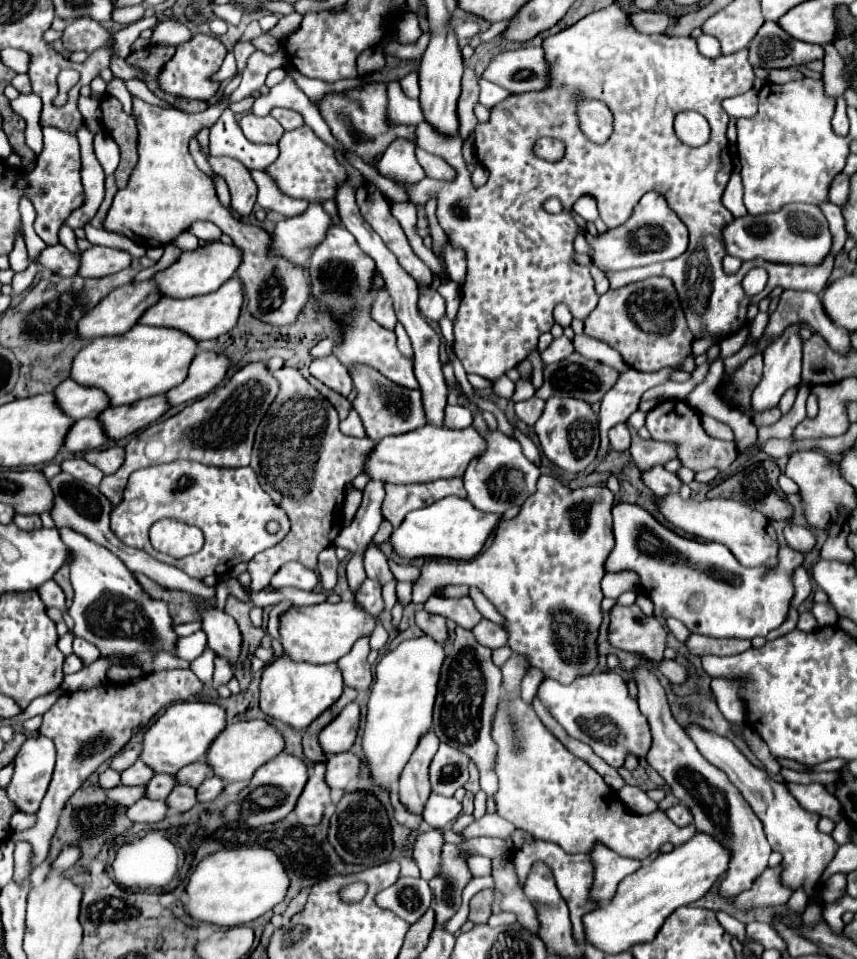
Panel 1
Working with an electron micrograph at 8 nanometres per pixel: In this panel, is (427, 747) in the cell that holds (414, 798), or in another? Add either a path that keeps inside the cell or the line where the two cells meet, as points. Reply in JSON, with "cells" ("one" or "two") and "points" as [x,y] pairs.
{"cells":"one","points":[[409,776]]}

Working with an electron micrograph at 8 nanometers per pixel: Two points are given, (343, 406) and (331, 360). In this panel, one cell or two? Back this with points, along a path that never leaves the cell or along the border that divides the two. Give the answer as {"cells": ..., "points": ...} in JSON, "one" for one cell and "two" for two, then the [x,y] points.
{"cells":"two","points":[[307,369],[313,377],[322,381],[327,387],[337,390],[337,393],[342,393],[345,397],[348,397]]}

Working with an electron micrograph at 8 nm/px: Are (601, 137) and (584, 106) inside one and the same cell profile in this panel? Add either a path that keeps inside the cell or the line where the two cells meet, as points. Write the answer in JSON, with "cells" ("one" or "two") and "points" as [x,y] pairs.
{"cells":"one","points":[[597,135]]}

